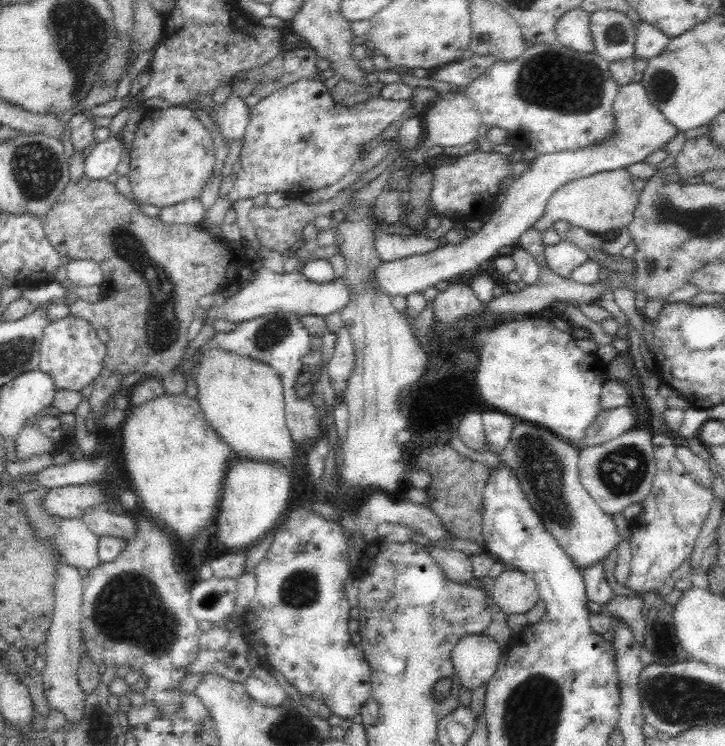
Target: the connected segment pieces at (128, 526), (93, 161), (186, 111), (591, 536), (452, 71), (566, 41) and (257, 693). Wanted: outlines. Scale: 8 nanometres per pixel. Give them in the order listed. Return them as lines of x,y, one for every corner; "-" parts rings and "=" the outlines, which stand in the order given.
107,504
86,510
81,520
98,536
112,535
128,542
135,535
136,520
126,514
114,514
=
121,136
108,137
98,143
86,156
84,174
91,179
106,179
112,172
116,172
120,154
122,152
=
188,107
146,110
132,141
129,180
140,204
158,208
199,198
214,174
216,150
208,128
=
522,420
516,422
512,430
510,441
500,454
501,460
516,475
526,499
542,518
547,531
557,540
560,548
564,549
580,571
583,572
586,568
592,567
592,564
602,562
609,552
614,548
618,549
618,544
623,539
616,529
612,515
603,512
588,490
579,482
579,449
556,437
545,427
=
492,54
473,55
469,59
454,60
446,63
431,78
466,88
478,76
484,74
489,66
496,62
=
581,8
572,9
566,14
562,14
554,28
556,41
562,46
578,52
594,51
589,17
590,13
=
264,664
252,669
244,685
246,692
264,706
280,706
288,697
276,679
270,675
269,667

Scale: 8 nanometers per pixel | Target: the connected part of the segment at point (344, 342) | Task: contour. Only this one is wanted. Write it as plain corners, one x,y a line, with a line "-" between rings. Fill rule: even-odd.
346,326
341,327
337,332
338,340
336,340
336,348
334,354
329,360
328,376
329,381
337,392
339,398
348,386
348,378
354,370
354,343
351,334

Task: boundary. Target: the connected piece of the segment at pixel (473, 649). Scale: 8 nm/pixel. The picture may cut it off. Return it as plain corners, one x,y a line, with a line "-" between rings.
488,633
469,634
460,638
452,649
451,661
455,675
460,678
461,686
470,689
472,692
484,683
488,683
491,676
497,671
496,665
503,653
498,643

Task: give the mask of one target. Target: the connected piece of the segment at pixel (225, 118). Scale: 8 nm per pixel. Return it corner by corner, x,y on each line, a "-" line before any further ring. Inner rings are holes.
231,94
222,106
216,108
216,112
218,128
222,132
224,142
241,140
249,121
248,106
245,99

